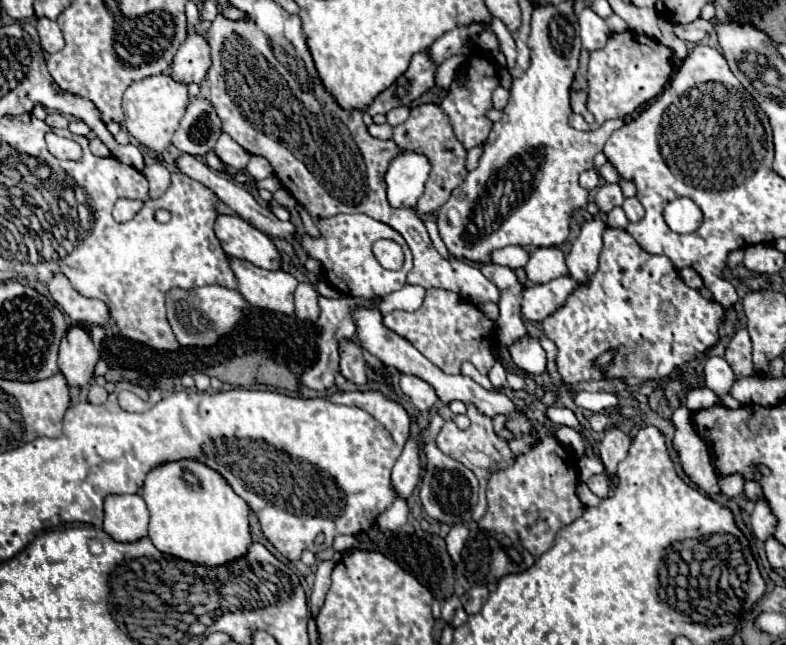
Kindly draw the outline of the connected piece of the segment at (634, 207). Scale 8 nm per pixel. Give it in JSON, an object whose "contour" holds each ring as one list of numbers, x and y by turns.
{"contour":[[627,198,623,202,623,210,625,210,629,222,639,222,643,218,643,214,645,214,645,208,641,206,641,202,637,198]]}

